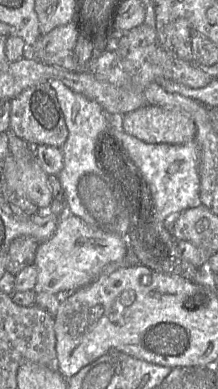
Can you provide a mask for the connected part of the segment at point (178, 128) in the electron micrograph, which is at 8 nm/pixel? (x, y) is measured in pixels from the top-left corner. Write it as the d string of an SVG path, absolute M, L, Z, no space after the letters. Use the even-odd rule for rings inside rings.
M145 105L122 116L122 128L128 134L150 144L184 144L194 140L196 125L192 118L180 110Z

